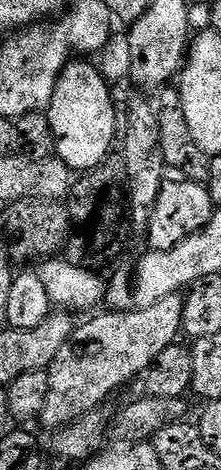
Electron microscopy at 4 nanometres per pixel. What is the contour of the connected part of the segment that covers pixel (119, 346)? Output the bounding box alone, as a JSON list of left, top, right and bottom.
[40,294,183,433]

